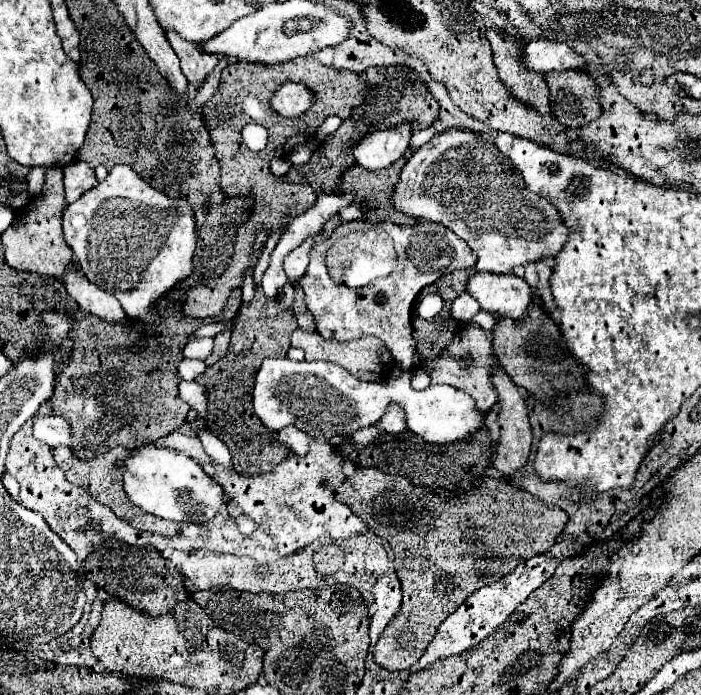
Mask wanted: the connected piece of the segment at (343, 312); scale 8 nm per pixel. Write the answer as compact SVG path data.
M420 222L414 226L378 224L378 228L390 232L394 240L394 248L398 252L398 268L392 274L376 278L372 284L366 284L364 288L358 290L338 284L330 280L326 272L324 258L326 258L326 248L330 246L330 242L326 242L326 244L318 244L312 250L310 266L306 274L300 278L300 286L304 290L306 306L316 318L316 330L322 338L336 342L350 342L364 336L376 336L390 348L398 368L412 370L414 366L412 354L416 342L412 338L410 314L412 314L414 298L424 286L436 282L438 278L454 270L472 268L476 264L476 256L464 240L460 240L440 224L430 224L430 222Z

